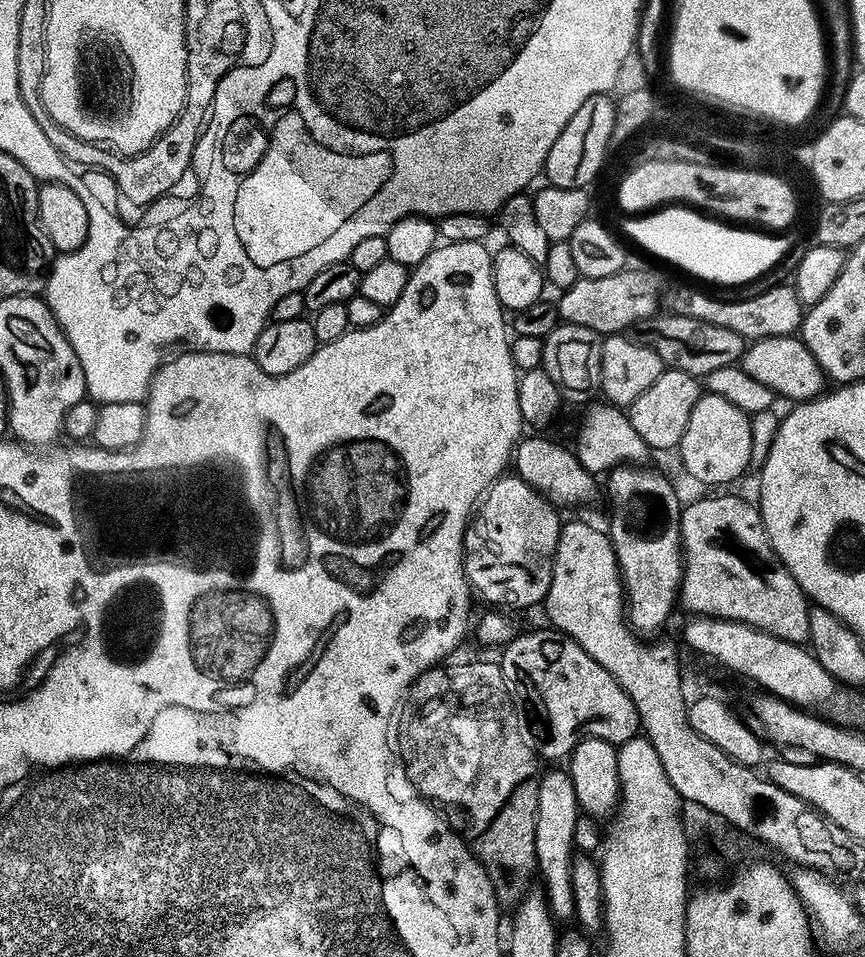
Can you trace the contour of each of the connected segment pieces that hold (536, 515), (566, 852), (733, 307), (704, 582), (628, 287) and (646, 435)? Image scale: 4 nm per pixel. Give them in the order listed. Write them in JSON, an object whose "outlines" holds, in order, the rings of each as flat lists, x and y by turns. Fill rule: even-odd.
{"outlines":[[[505,474,499,480,495,480,483,497,482,503,475,509,474,519,464,529,462,547,469,589,479,599,481,596,488,606,495,606,500,610,528,608,531,604,539,605,550,590,552,559,556,557,562,527,562,519,560,520,556,512,559,512,557,505,532,488,520,476]],[[556,766,553,772,539,777,537,822,534,826,534,850,538,876,544,879,542,891,547,897,548,908,557,921,573,919,574,890,570,882,570,866,574,855,574,830,576,820,581,816,580,803,574,794,574,782,563,767]],[[780,284,777,288,768,288,745,300,715,300,696,288,680,288,672,296,671,311,677,316,698,318,698,322,714,322,714,326,726,326,726,330,734,330,734,334,751,342,767,336,793,335,804,319,806,308,801,304,795,287,788,285,787,288]],[[704,496,701,500,694,501,693,504,685,503,683,505,678,517,678,523,680,526,680,543,682,545,682,575,678,593,678,604,681,609,684,607,688,614,692,616,717,616,720,620,737,620,743,624,753,624,755,628,772,633,784,641,792,641,795,644,804,644,809,641,809,601,795,578,790,573,784,576,786,573,784,563,777,558,770,538,766,534,766,526,760,517,759,507,753,501,751,504,750,501,743,500,740,496]],[[625,270,606,278,578,279,559,293,558,316,565,324,586,326,601,334,620,334,647,316,657,315,660,300,656,288,640,272]],[[665,368,658,382,650,386,650,390,642,390,642,394,638,394,638,398,627,405,628,421,630,426,634,426,634,430,638,430,638,438,642,438,649,449,679,449,682,434,686,434,686,422,690,422,690,414,694,414,694,406,701,395,702,384,697,377,677,368]]]}

